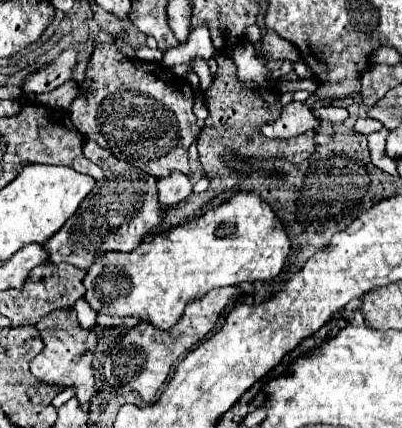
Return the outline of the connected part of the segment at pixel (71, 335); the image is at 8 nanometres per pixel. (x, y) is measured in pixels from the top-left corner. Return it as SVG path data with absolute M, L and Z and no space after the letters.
M56 309L56 313L50 313L44 321L38 325L40 337L44 341L44 349L40 355L36 355L30 361L32 375L46 383L56 383L62 387L76 387L76 397L82 407L86 407L94 395L94 369L92 369L92 357L98 345L96 331L84 331L80 329L76 321L74 309Z

